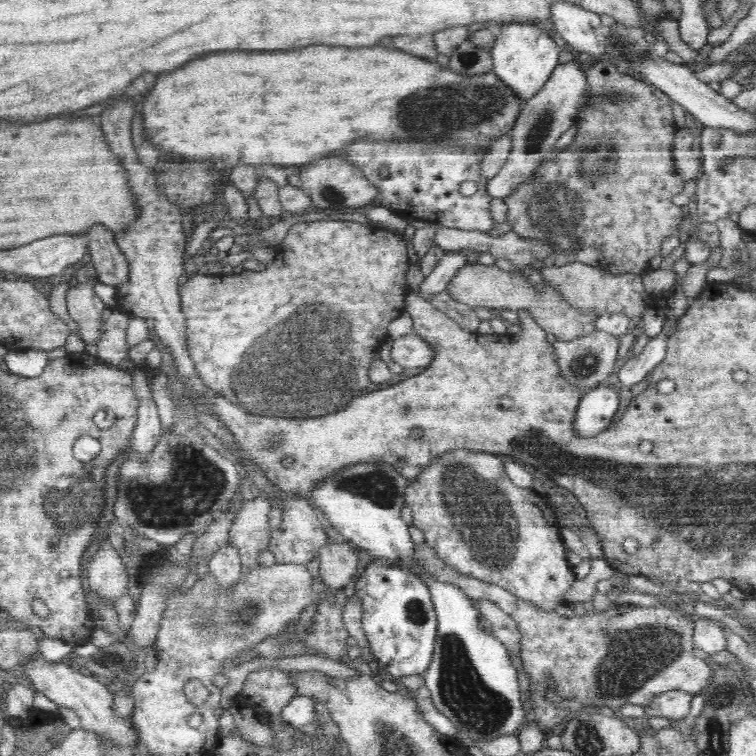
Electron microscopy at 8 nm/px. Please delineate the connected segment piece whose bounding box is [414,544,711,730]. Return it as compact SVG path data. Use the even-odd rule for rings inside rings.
M418 544L414 547L414 554L418 558L418 576L428 573L436 581L450 582L458 585L473 601L490 600L504 613L507 613L517 622L521 635L521 662L523 670L529 674L529 691L527 697L530 706L536 714L536 724L542 724L541 728L556 728L560 726L572 712L570 710L558 710L546 700L546 688L550 686L548 676L552 676L552 684L556 686L556 694L564 700L576 700L584 706L596 706L596 708L611 708L618 710L624 704L636 704L636 706L648 706L658 694L668 693L671 690L681 690L688 693L699 693L703 688L709 687L711 665L709 661L703 661L694 653L693 634L695 622L682 616L680 620L686 620L688 624L674 628L674 622L670 620L670 614L674 614L671 608L664 602L660 606L635 606L624 604L611 607L605 612L597 612L589 609L584 616L574 615L565 617L561 612L543 611L532 602L527 602L512 595L510 591L501 586L487 583L470 575L460 574L452 565L440 559L434 549Z

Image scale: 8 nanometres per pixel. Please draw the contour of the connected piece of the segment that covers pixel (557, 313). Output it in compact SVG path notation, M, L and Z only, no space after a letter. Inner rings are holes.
M466 264L456 270L454 278L448 282L446 289L453 299L474 309L484 306L488 309L508 308L517 313L518 310L525 310L533 318L535 324L547 333L554 334L558 341L571 341L590 334L595 330L596 325L594 324L599 317L592 311L574 309L556 287L546 284L546 288L538 294L538 290L530 286L530 282L524 278L524 272L522 274L516 272L514 276L499 267L496 268L496 265Z

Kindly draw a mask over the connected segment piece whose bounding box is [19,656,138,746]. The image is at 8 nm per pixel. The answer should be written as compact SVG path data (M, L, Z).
M34 656L30 662L22 664L19 671L24 674L36 691L44 693L58 707L73 710L80 718L81 728L89 730L98 737L107 738L118 746L134 746L138 742L138 733L131 719L118 717L114 710L114 694L96 676L85 676L79 670L72 669L68 662L48 662L43 656Z

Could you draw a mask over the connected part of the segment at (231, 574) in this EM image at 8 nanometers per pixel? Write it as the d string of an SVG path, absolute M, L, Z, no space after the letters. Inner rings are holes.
M230 542L209 559L209 572L223 590L232 588L240 580L241 570L241 558Z

